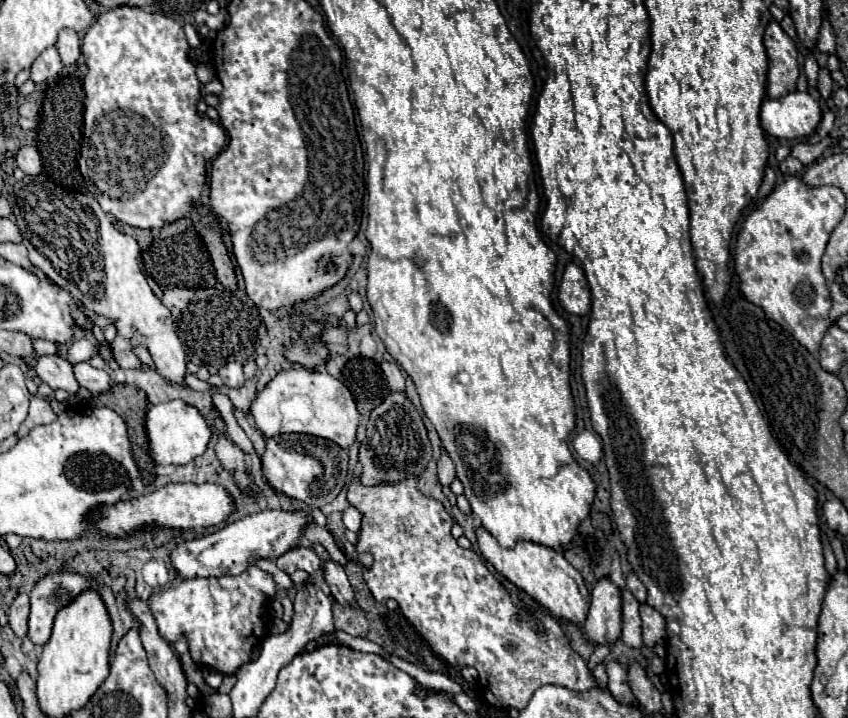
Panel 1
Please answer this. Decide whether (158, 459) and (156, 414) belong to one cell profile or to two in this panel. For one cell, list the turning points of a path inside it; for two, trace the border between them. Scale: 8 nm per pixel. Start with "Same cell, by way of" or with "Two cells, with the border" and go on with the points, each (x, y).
Same cell, by way of (159, 437)

